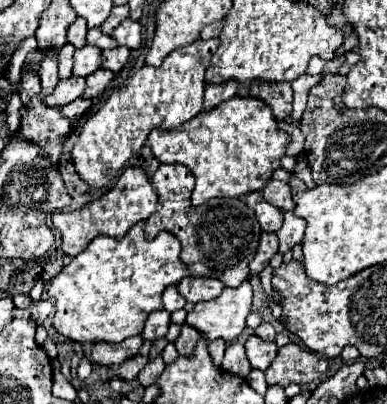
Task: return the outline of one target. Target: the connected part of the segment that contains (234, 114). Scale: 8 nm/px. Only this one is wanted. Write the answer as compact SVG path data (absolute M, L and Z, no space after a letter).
M234 96L232 100L222 102L218 110L200 112L190 122L178 126L178 130L152 130L148 136L148 144L162 164L184 164L194 174L196 188L192 192L192 206L200 206L210 198L240 198L248 192L262 190L272 178L272 172L280 168L280 160L286 156L288 140L288 134L278 128L272 110L262 100L250 96Z

